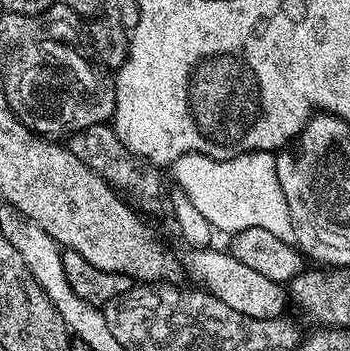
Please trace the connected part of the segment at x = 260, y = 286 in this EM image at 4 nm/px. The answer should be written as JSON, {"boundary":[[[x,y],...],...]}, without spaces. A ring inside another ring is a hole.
{"boundary":[[[216,247],[189,248],[183,256],[183,272],[194,280],[194,285],[203,286],[204,291],[209,292],[223,306],[231,306],[231,310],[239,310],[239,314],[247,314],[247,318],[277,318],[282,315],[287,304],[287,292],[280,284],[276,284],[271,278],[263,278],[256,270],[250,270],[239,262],[227,250],[216,252]]]}

